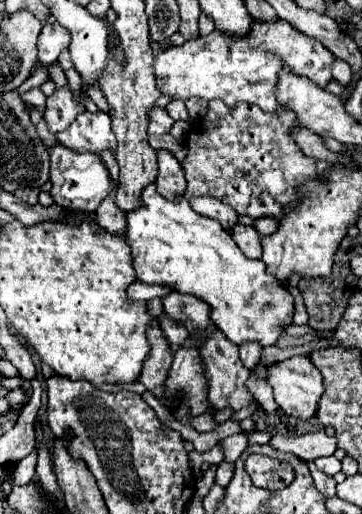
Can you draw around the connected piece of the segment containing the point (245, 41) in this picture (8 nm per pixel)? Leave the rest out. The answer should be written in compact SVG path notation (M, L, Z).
M278 18L274 24L254 20L244 36L214 30L212 34L188 40L182 46L172 46L156 56L154 74L160 92L172 98L220 98L230 108L234 108L236 102L248 102L260 106L264 112L274 112L280 108L274 92L284 66L288 66L292 74L306 76L316 86L326 88L332 80L330 68L334 60L334 54L322 42L302 34L286 20Z

